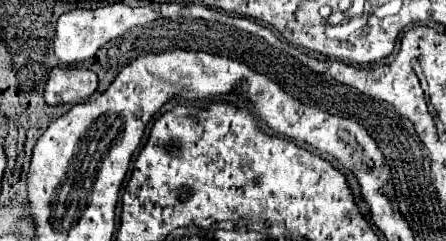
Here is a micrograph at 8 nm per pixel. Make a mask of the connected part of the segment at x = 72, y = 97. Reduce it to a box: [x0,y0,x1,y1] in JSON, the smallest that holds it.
[44,68,98,104]

